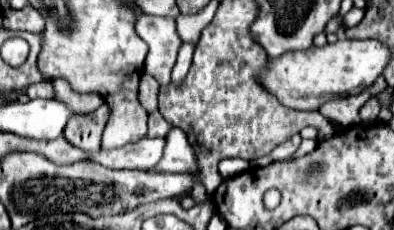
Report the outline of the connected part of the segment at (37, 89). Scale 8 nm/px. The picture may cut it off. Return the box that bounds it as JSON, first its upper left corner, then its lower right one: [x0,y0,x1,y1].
[26,82,52,98]

